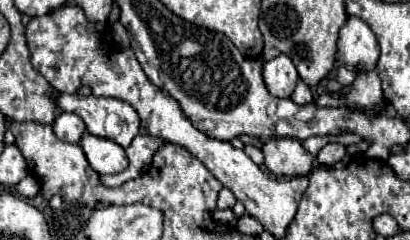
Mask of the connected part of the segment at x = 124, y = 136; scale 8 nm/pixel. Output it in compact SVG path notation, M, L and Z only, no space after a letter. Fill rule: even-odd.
M57 94L57 102L63 112L75 112L85 122L87 132L93 136L111 138L123 148L127 148L139 134L139 116L123 100L83 94Z

